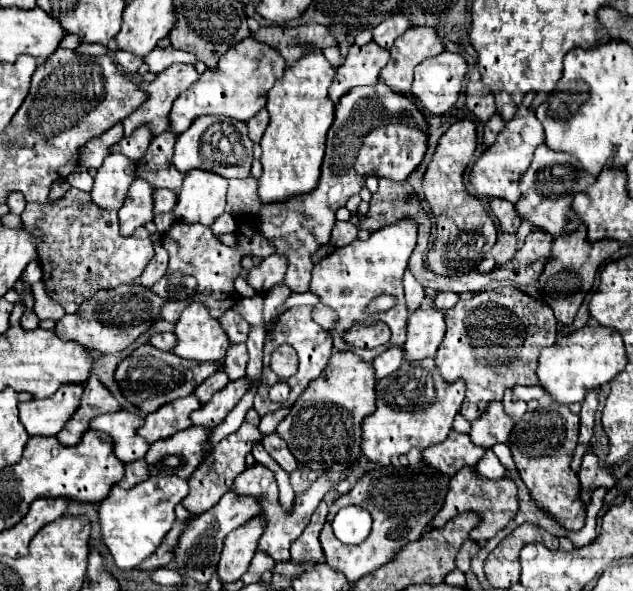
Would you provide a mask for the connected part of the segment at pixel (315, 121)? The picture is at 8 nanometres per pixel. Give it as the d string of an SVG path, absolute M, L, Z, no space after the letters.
M312 52L288 68L272 90L268 90L266 110L270 112L270 124L260 140L262 176L258 178L258 196L262 204L286 202L296 194L310 194L316 190L322 172L326 132L334 120L334 104L328 100L334 74L336 70L322 52Z

